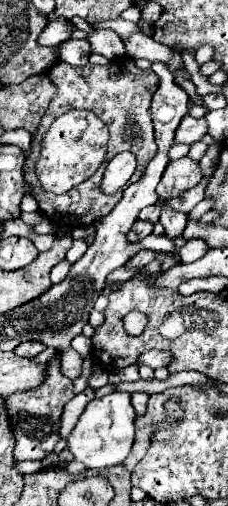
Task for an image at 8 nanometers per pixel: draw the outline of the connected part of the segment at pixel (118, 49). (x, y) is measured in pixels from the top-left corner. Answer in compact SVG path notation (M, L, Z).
M73 17L71 22L74 23L76 28L88 35L86 39L88 39L88 43L92 47L92 53L100 53L110 61L118 59L118 57L124 57L124 53L126 53L124 41L112 29L93 29L80 17Z

